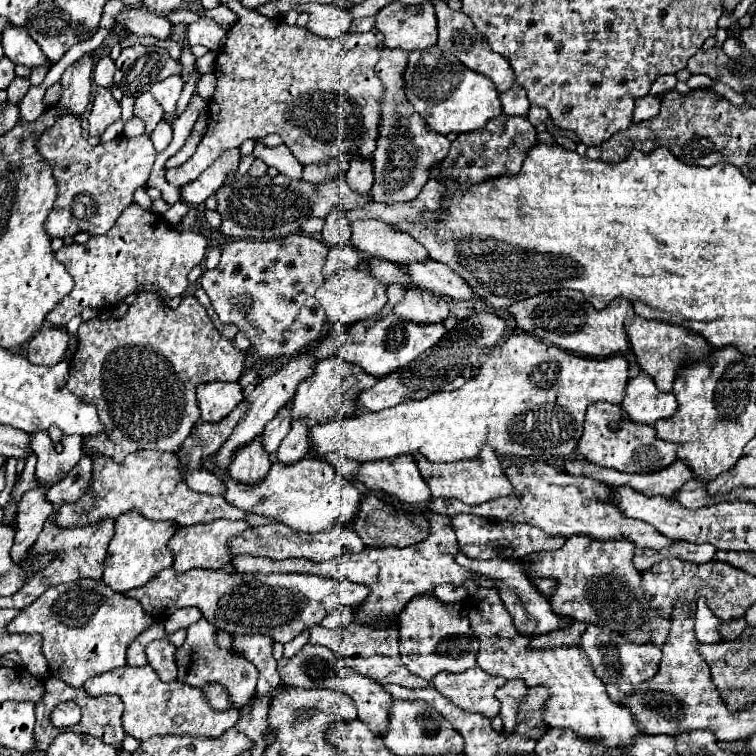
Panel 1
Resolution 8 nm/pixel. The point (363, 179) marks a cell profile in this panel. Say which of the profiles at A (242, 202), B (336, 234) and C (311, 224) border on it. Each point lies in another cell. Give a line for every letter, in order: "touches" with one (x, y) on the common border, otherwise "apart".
A: touches (353, 189)
B: apart
C: apart

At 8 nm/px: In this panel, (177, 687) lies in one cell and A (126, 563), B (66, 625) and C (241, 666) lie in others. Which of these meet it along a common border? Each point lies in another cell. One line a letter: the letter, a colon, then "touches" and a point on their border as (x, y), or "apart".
A: apart
B: touches (103, 673)
C: touches (188, 683)

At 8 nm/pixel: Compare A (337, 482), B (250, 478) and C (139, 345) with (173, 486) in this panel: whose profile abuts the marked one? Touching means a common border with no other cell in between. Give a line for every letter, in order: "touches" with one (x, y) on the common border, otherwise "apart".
A: touches (233, 505)
B: apart
C: touches (129, 453)

